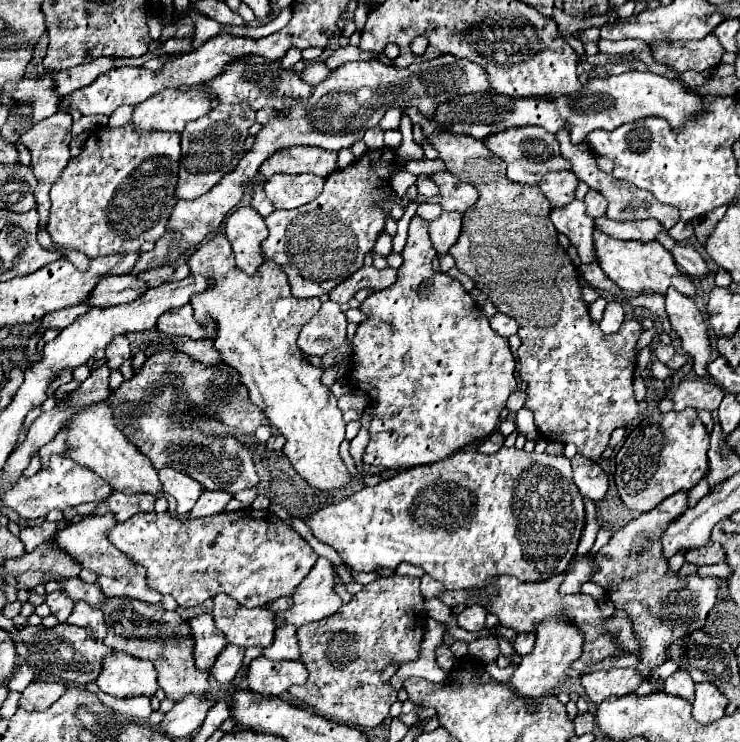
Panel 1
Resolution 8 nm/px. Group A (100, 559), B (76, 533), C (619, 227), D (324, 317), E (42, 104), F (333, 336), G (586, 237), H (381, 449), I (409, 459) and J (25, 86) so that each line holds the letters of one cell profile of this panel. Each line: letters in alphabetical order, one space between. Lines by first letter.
A B
C
D F
E J
G
H I

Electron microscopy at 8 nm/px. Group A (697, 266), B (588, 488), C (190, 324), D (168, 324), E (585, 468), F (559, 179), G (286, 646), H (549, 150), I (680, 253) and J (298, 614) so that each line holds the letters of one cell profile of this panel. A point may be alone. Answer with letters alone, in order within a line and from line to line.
A I
B E
C D
F
G
H
J

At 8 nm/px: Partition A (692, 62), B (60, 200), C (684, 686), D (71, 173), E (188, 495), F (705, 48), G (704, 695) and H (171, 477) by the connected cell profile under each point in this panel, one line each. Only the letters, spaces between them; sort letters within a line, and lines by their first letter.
A F
B D
C
E H
G

